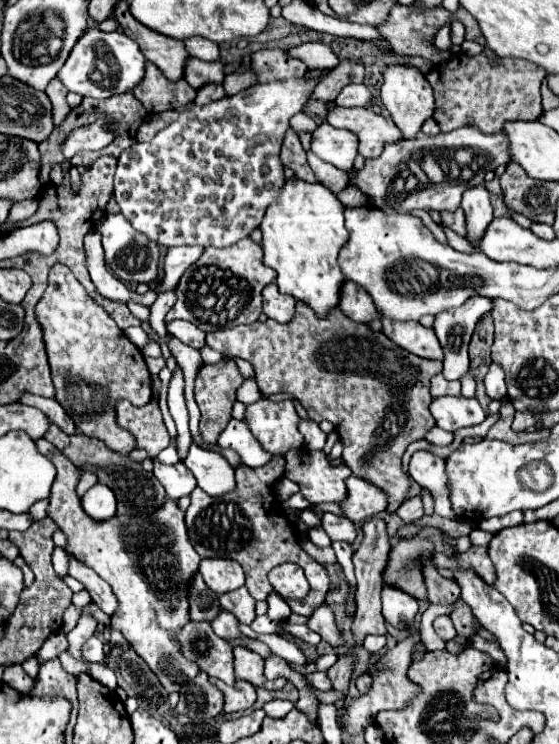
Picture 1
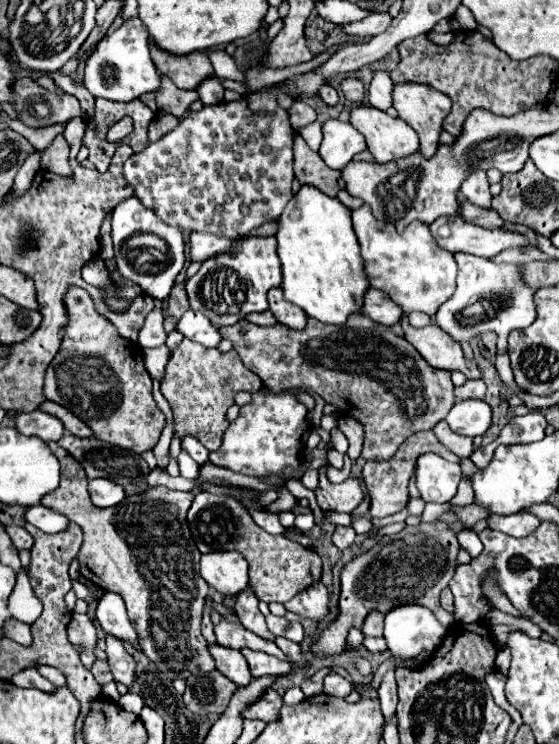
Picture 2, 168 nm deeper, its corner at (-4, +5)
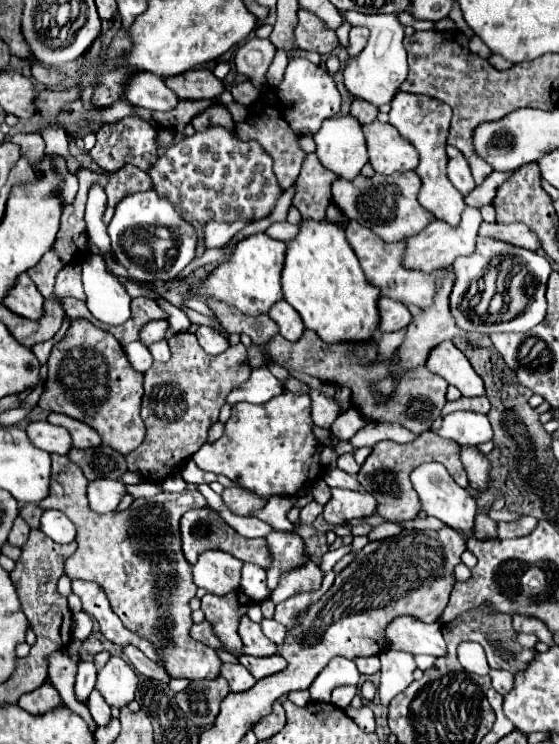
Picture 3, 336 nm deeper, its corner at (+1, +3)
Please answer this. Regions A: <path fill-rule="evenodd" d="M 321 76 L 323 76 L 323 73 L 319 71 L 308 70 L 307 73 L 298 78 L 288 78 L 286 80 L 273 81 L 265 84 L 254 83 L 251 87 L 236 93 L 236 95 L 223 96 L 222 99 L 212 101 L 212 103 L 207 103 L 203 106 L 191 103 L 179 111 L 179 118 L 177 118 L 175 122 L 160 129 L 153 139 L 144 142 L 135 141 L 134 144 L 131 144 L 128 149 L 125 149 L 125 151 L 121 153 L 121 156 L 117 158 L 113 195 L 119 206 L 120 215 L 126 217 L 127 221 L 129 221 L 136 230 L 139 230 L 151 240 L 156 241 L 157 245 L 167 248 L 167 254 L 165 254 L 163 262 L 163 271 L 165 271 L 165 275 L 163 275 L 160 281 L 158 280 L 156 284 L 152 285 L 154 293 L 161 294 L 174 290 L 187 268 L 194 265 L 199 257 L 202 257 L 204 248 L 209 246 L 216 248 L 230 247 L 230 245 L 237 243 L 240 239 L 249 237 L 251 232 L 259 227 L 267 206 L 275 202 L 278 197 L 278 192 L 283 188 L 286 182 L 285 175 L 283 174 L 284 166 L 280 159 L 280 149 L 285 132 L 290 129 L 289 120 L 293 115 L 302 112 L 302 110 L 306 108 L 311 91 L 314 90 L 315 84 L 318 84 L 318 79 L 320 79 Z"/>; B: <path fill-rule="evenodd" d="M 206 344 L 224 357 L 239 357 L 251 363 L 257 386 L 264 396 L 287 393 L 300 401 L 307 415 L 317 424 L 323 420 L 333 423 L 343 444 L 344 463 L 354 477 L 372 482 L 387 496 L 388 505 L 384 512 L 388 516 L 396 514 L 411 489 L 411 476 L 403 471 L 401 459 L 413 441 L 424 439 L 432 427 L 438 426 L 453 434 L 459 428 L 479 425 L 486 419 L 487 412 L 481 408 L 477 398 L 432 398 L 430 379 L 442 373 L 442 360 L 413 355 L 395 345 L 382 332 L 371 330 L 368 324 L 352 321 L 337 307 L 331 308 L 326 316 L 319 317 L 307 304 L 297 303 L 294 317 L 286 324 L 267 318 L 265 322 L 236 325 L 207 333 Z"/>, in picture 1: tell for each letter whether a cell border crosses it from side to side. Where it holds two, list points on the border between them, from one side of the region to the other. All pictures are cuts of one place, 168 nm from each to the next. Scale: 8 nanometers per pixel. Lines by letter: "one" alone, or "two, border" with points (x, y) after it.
A: two, border (167, 248), (176, 245), (200, 245), (203, 248)
B: two, border (432, 398), (428, 409), (436, 425)

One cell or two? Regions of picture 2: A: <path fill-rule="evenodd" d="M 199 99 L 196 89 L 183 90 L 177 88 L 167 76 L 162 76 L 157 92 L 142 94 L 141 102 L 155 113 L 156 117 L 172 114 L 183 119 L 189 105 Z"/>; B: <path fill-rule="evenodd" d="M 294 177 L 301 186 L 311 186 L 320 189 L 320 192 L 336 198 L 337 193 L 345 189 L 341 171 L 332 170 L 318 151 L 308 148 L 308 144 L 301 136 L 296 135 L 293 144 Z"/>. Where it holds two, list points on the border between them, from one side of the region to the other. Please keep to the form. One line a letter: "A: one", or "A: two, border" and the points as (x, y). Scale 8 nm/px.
A: one
B: one

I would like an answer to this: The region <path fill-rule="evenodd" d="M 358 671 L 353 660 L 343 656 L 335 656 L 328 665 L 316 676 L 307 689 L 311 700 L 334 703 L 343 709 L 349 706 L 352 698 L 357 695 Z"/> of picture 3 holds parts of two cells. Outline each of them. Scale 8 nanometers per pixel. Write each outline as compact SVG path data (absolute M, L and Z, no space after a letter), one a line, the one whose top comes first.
M335 656L328 665L316 676L307 689L311 700L317 702L331 701L331 692L340 685L357 686L361 672L353 660L343 656Z
M340 685L331 692L331 703L343 709L349 706L352 698L357 695L358 688L354 685Z

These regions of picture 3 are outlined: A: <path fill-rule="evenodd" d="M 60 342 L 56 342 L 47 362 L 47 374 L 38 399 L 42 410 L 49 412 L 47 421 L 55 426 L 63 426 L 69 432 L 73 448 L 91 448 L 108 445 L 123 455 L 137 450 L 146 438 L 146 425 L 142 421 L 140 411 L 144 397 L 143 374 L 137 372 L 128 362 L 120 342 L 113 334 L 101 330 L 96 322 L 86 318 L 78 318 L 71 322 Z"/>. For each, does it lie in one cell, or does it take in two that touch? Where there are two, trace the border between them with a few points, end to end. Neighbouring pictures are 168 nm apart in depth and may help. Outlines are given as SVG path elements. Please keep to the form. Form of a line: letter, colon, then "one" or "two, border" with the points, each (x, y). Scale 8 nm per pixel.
A: two, border (49, 412), (63, 413), (86, 423), (99, 436), (101, 444)

